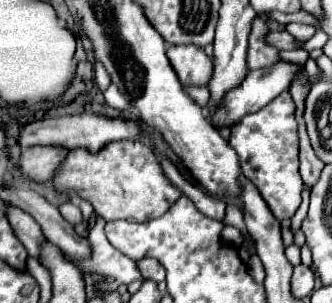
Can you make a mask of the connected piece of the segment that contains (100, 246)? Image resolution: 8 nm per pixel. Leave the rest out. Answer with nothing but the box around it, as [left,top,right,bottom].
[65,219,143,283]

